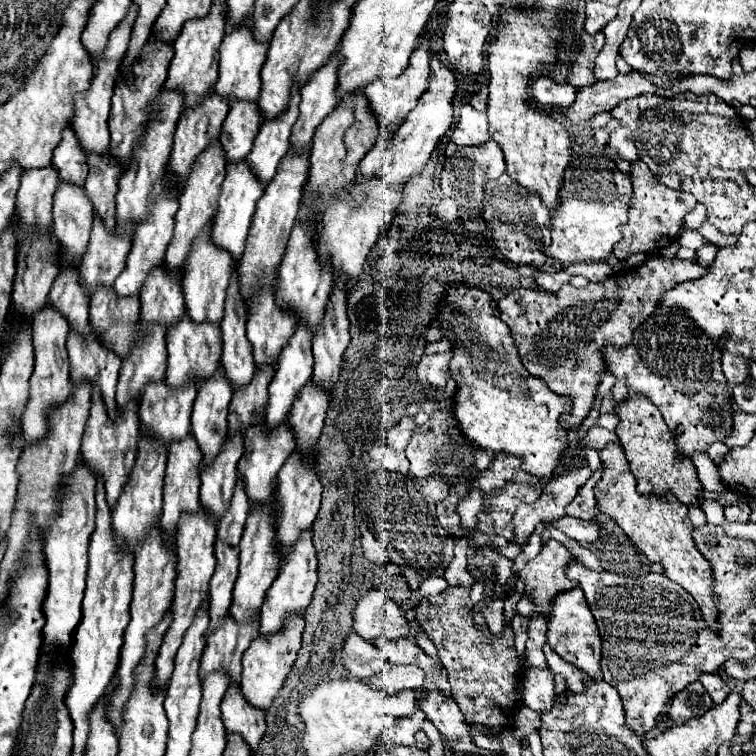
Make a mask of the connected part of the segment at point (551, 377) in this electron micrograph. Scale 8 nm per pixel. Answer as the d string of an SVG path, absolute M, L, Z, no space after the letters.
M651 256L637 268L613 274L597 284L589 282L581 290L571 284L563 284L557 292L545 292L541 288L515 288L497 302L501 320L509 326L527 372L545 380L553 392L573 400L571 410L561 416L561 428L579 430L581 422L589 414L595 402L597 386L605 372L601 348L627 346L633 330L659 308L661 296L669 288L685 280L695 280L705 272L707 270L695 260Z

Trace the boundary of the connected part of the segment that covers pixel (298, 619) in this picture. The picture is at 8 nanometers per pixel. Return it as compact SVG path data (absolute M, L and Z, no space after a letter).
M289 616L289 620L285 622L285 628L281 628L281 632L273 632L273 634L261 634L253 640L253 644L249 644L249 648L243 652L243 674L241 674L241 690L247 698L249 704L253 704L255 708L267 710L269 704L273 702L275 694L279 692L279 688L283 686L295 656L301 648L301 634L305 628L305 620L303 616Z

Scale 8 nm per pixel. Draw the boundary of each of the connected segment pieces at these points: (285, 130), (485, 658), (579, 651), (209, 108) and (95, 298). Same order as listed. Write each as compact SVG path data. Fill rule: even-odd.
M293 92L293 104L289 104L289 112L279 116L277 120L269 120L269 124L261 124L259 134L255 138L253 150L247 156L251 170L261 180L273 180L279 160L285 156L289 148L289 132L299 116L299 92Z
M449 586L445 592L441 592L437 596L423 598L415 606L415 620L419 622L419 626L425 630L425 634L431 638L431 642L437 648L439 662L445 666L445 670L449 674L451 696L459 704L461 712L465 716L465 724L469 724L469 728L479 730L481 734L501 736L503 732L513 730L513 716L515 716L513 710L521 702L523 664L521 664L521 660L515 652L515 634L513 634L513 628L509 624L503 626L501 638L497 638L489 630L477 630L475 628L475 624L473 624L473 602L469 598L469 590L471 588L467 588L467 586Z
M573 588L569 592L559 594L551 604L551 616L549 616L549 632L547 642L563 660L571 662L579 670L583 670L591 680L601 680L601 636L595 624L595 618L587 606L585 594L581 588Z
M209 92L209 96L205 96L205 100L201 100L201 108L193 108L193 112L181 114L181 118L177 122L173 152L169 158L169 168L171 168L171 172L175 172L175 178L179 184L183 184L187 180L189 168L195 162L195 158L199 156L199 152L203 152L205 146L221 134L221 124L225 120L227 112L229 112L229 104L225 104L225 100L221 100L221 96L213 96L213 92Z
M97 288L97 292L93 292L91 296L91 326L101 336L105 346L121 358L129 354L139 314L139 296L129 296L129 300L117 300L117 292L113 292L113 288Z

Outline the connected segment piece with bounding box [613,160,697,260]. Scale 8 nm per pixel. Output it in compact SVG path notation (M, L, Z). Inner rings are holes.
M641 160L631 162L631 184L633 184L633 200L629 206L629 220L621 226L621 234L633 238L633 242L627 240L619 240L613 248L613 254L619 260L629 258L633 252L653 252L659 248L669 246L671 242L677 242L677 236L683 228L683 218L687 212L691 212L697 204L697 200L693 198L693 194L689 192L677 192L671 190L663 184L659 184L653 178L653 172L649 172L649 168L645 168L645 164L641 164Z

